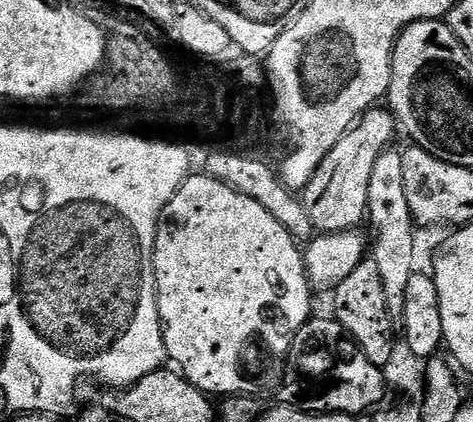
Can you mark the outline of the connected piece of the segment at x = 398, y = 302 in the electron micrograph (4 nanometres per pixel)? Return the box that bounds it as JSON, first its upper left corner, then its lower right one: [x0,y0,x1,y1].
[367,148,418,315]

